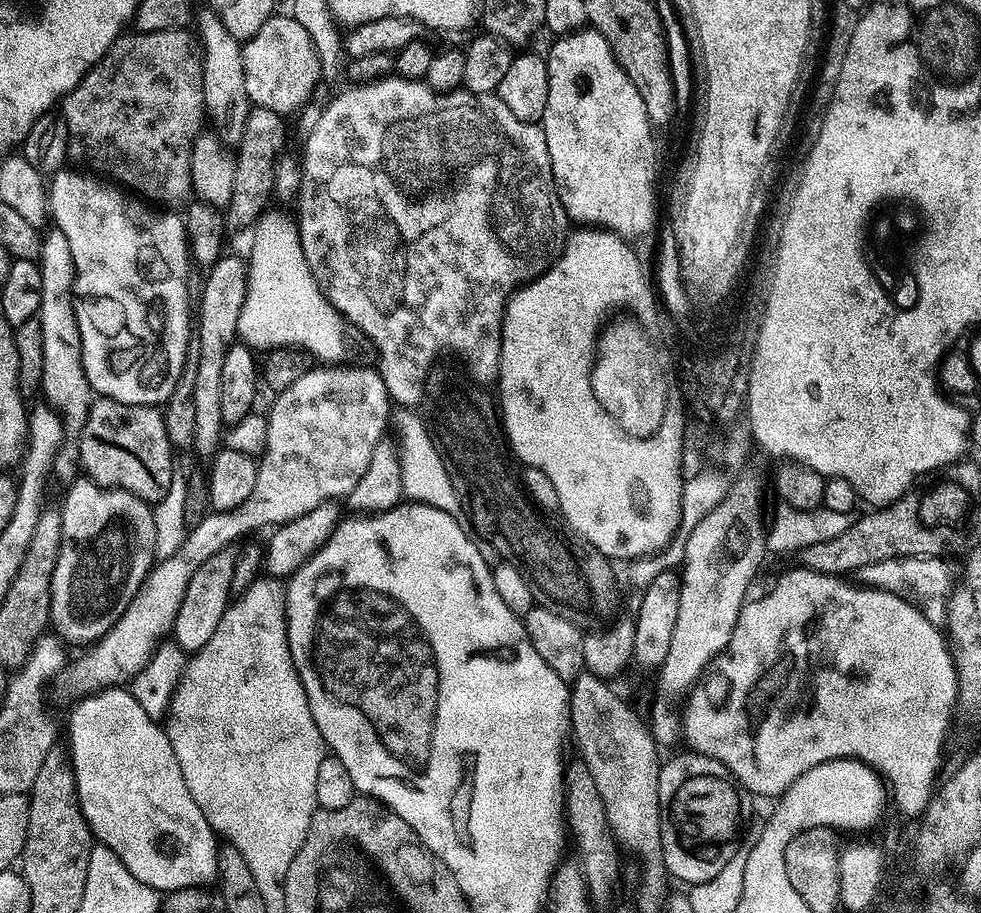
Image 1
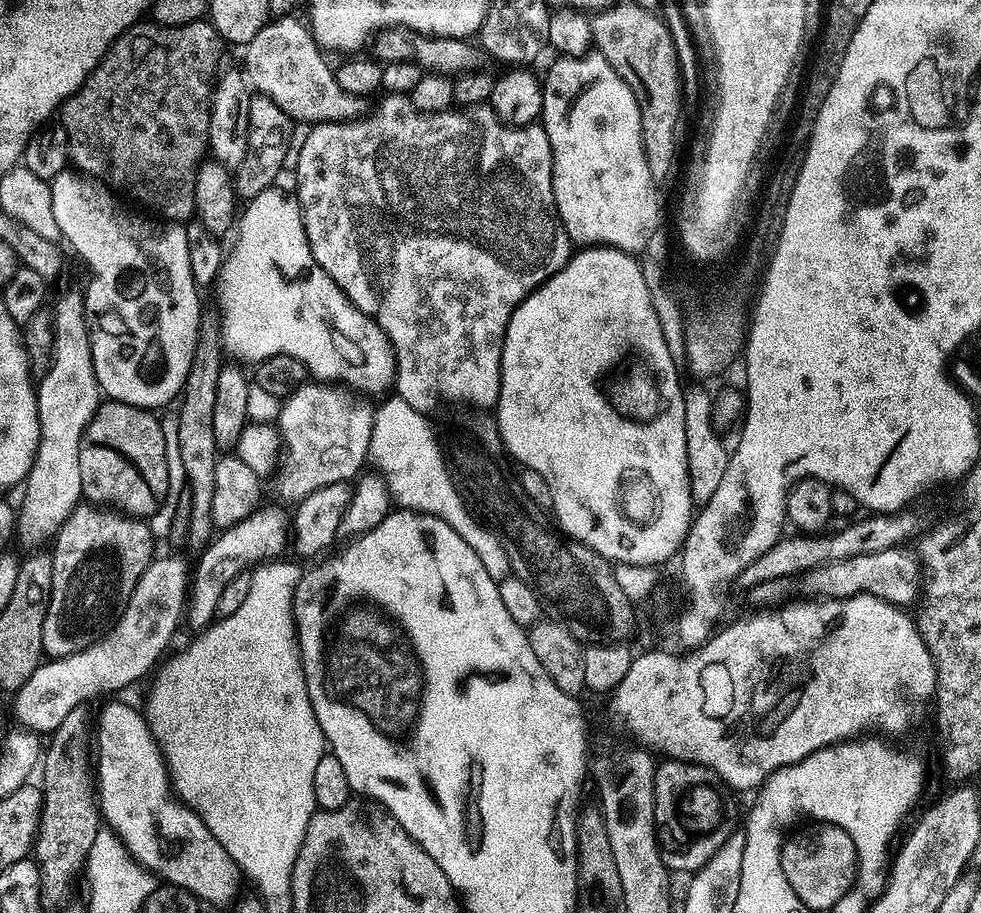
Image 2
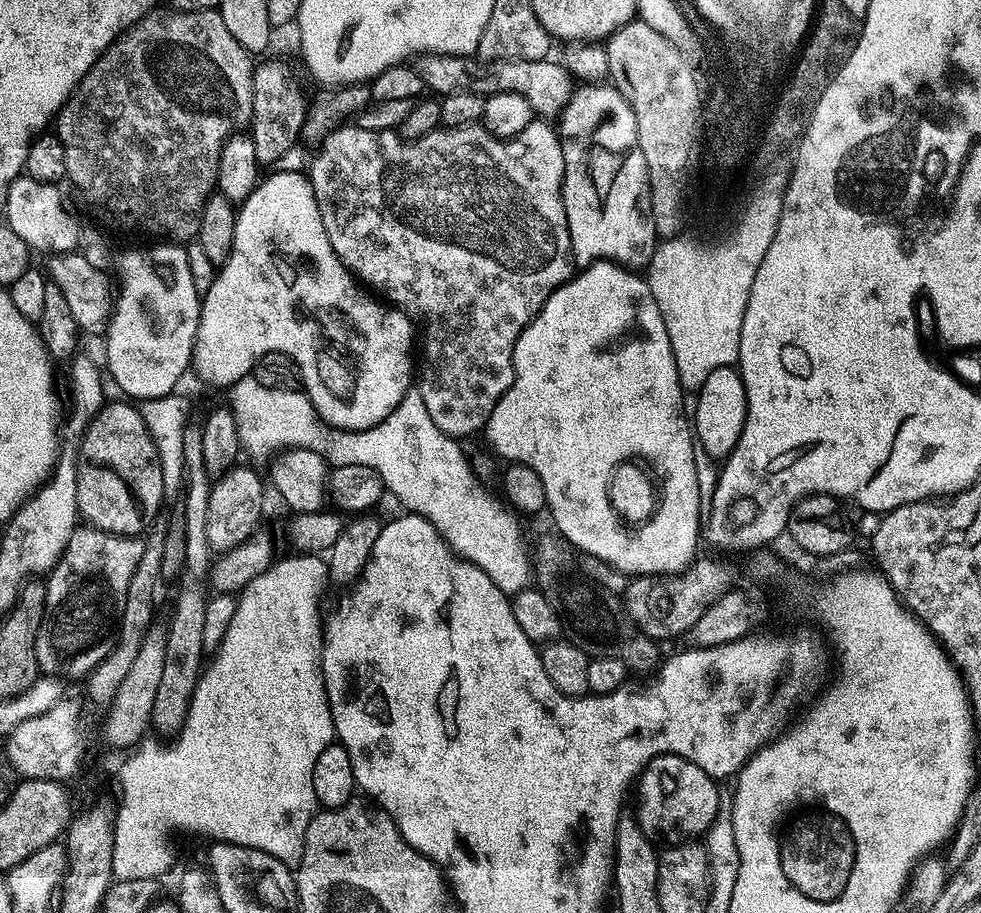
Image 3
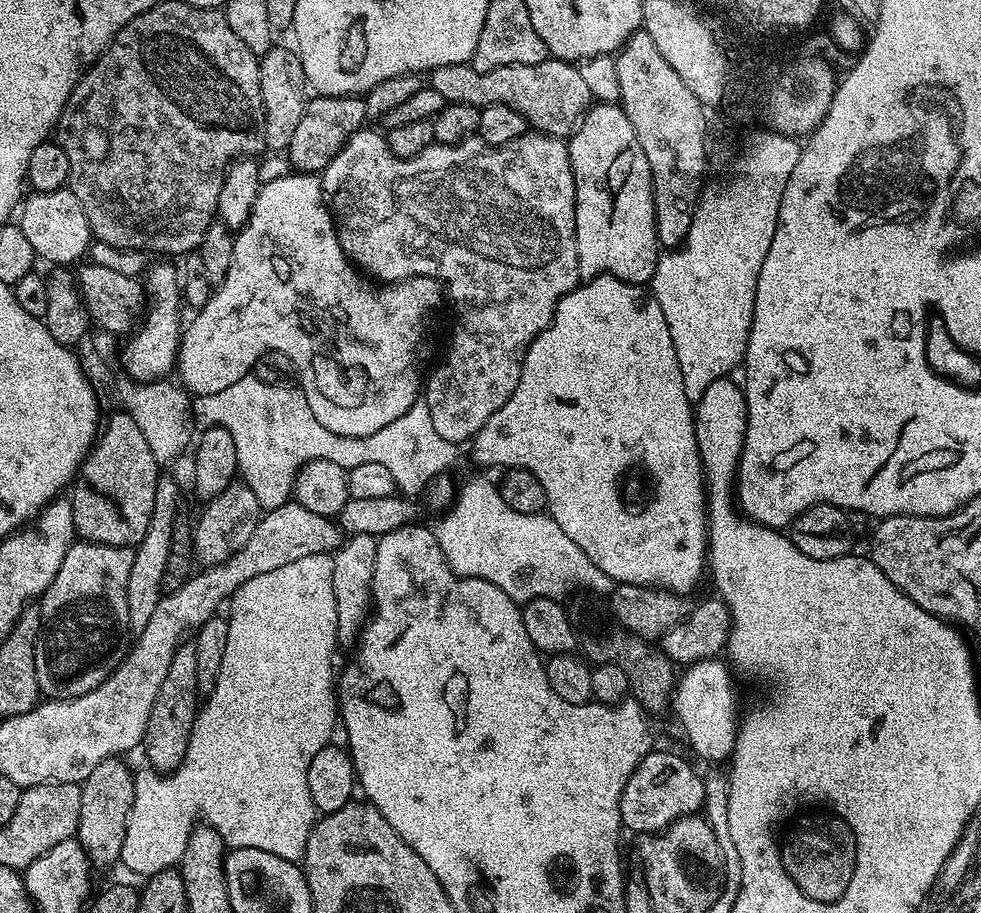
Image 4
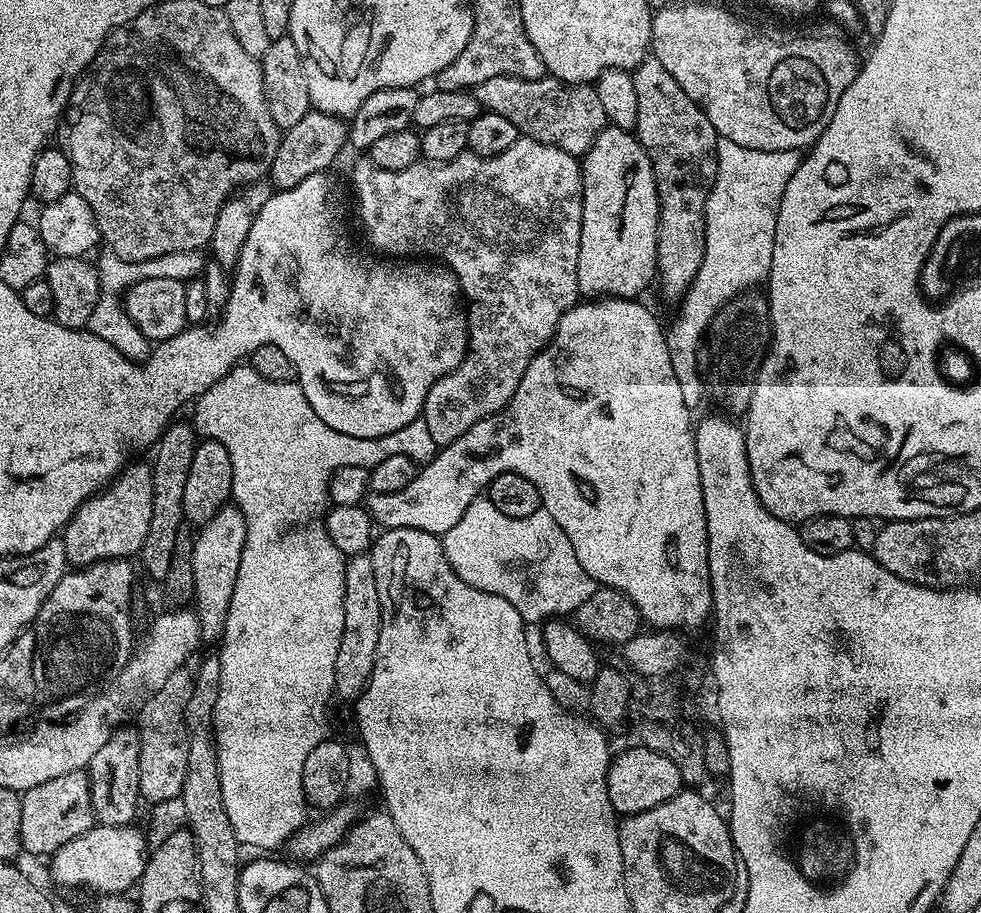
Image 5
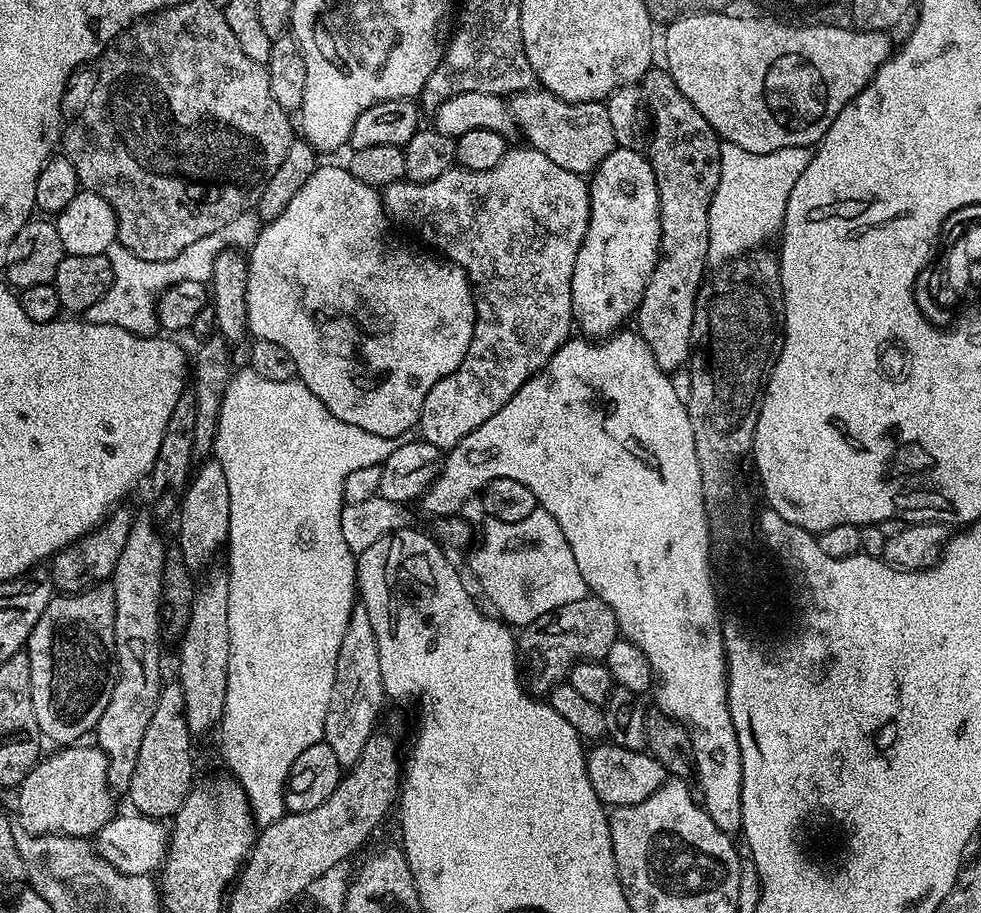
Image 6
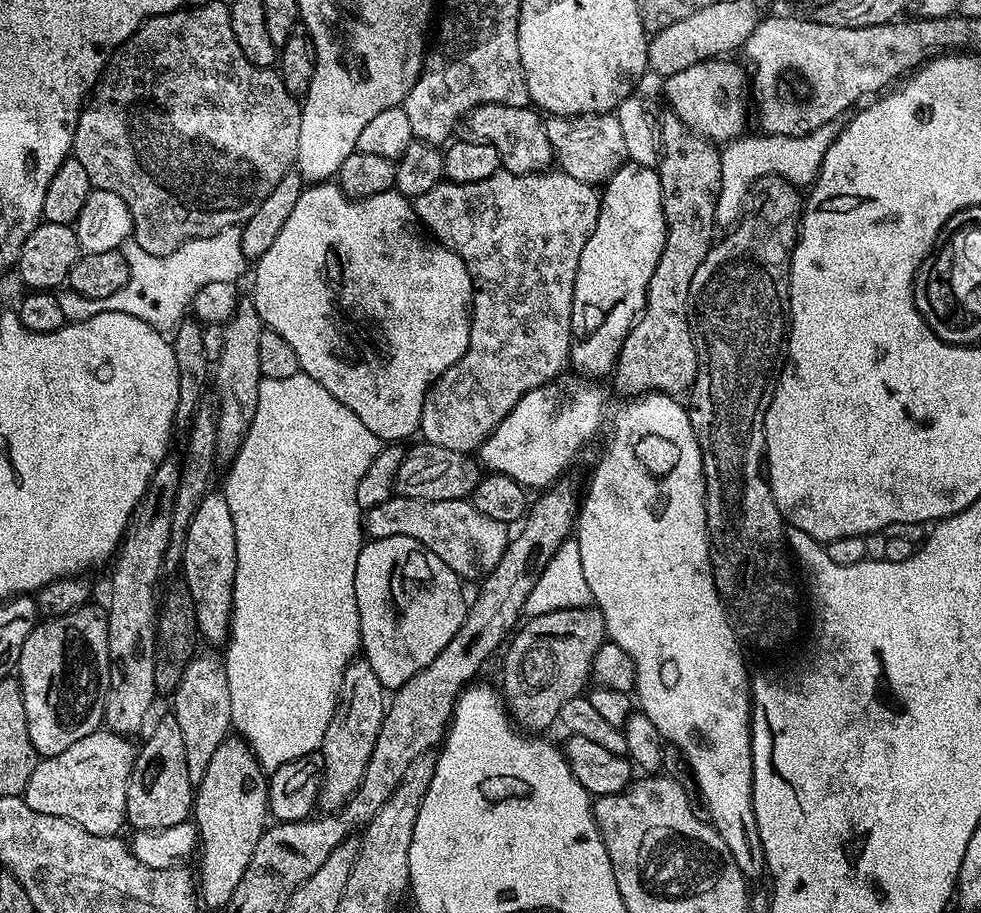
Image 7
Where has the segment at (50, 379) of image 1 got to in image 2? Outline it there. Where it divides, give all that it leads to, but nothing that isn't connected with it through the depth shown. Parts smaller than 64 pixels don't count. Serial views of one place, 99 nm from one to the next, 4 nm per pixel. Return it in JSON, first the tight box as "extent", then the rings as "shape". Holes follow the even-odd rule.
{"extent":[16,291,102,550],"shape":[[[79,291],[68,292],[60,301],[57,302],[56,308],[54,307],[54,358],[52,359],[52,365],[50,370],[45,376],[39,377],[38,383],[35,385],[36,389],[36,409],[38,410],[38,422],[40,423],[40,441],[38,442],[38,450],[36,451],[36,457],[32,463],[32,468],[28,471],[28,477],[22,481],[22,489],[24,488],[24,497],[21,498],[20,504],[18,503],[18,511],[16,513],[16,536],[18,537],[18,544],[24,548],[24,550],[40,550],[45,547],[55,537],[56,531],[66,522],[66,518],[70,518],[70,514],[75,512],[78,505],[81,503],[84,491],[82,490],[82,474],[78,467],[78,454],[80,453],[80,443],[84,437],[84,431],[86,426],[90,426],[90,422],[95,418],[96,411],[102,403],[102,393],[100,390],[100,383],[98,378],[94,374],[94,358],[92,357],[92,347],[90,346],[90,334],[88,333],[88,319],[84,313],[84,297]]]}

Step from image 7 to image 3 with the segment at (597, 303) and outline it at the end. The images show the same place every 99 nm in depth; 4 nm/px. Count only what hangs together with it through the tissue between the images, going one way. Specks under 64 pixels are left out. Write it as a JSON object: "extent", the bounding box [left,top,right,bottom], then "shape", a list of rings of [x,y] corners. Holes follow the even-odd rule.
{"extent":[558,82,658,270],"shape":[[[588,82],[580,87],[568,97],[567,104],[558,116],[558,135],[564,159],[562,198],[570,230],[572,259],[575,267],[580,270],[597,260],[611,260],[629,270],[647,269],[658,245],[658,237],[652,221],[646,158],[642,158],[638,146],[634,110],[630,110],[626,98],[611,83]]]}

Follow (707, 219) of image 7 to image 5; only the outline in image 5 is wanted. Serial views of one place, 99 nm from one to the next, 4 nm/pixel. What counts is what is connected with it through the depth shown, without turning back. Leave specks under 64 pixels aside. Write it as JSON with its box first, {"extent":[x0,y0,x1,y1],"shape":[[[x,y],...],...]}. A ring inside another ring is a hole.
{"extent":[632,54,718,302],"shape":[[[651,54],[644,57],[644,61],[632,72],[634,91],[638,97],[638,122],[634,135],[640,141],[642,150],[650,158],[652,173],[656,179],[656,193],[658,194],[658,238],[656,239],[656,275],[658,288],[668,300],[680,302],[695,275],[702,268],[703,254],[706,252],[706,210],[707,196],[715,184],[718,174],[718,158],[716,157],[716,141],[718,139],[714,126],[710,126],[710,118],[702,114],[702,110],[674,82],[674,77],[658,62],[658,58]]]}

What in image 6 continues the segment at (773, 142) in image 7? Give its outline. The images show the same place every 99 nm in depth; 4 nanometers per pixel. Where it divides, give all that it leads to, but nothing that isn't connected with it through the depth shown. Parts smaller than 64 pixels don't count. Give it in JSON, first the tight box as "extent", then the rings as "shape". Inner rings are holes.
{"extent":[708,143,812,265],"shape":[[[721,143],[719,182],[710,204],[708,258],[713,265],[728,263],[729,260],[763,247],[765,245],[763,243],[783,227],[787,217],[786,202],[789,201],[790,192],[798,182],[798,178],[812,160],[812,153],[809,147],[783,147],[782,150],[770,151],[769,154],[751,154],[734,143]]]}

